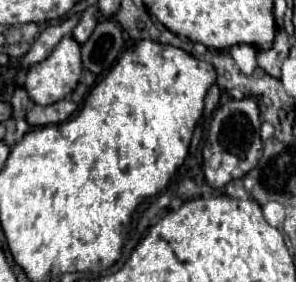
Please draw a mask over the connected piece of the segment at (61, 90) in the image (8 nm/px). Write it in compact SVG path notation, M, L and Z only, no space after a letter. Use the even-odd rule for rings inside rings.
M66 36L58 42L54 52L40 64L30 66L24 88L36 104L54 104L66 98L78 84L82 74L80 44Z

